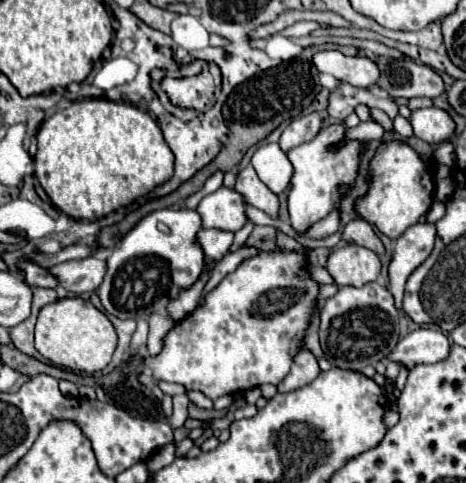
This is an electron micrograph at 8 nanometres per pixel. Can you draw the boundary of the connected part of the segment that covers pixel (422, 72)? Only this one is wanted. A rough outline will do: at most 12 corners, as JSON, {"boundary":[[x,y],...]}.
{"boundary":[[413,60],[383,68],[379,88],[397,98],[441,96],[447,86]]}

